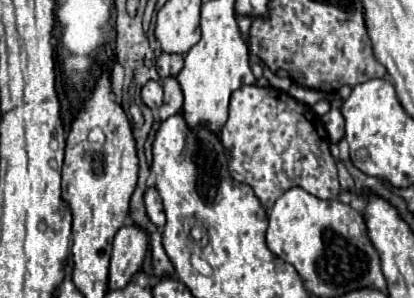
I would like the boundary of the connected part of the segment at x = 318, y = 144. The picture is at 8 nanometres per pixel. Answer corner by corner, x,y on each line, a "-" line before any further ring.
244,85
230,97
230,117
220,131
220,141
228,157
228,173
234,181
250,185
254,195
260,199
266,211
272,209
274,201
292,187
302,187
318,199
338,199
342,193
336,175
336,163
330,155
330,141
322,119
304,103
294,101
288,93
274,87

